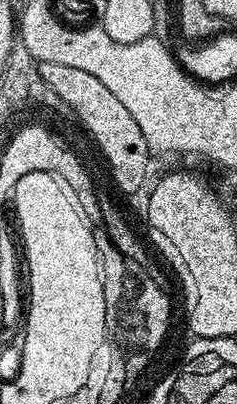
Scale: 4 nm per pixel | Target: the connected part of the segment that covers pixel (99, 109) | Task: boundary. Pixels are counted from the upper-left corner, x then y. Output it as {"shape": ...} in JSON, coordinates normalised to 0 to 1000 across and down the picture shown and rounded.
{"shape":[[[181,153],[160,161],[156,183],[181,208],[198,208],[198,215],[291,262],[304,290],[325,290],[359,309],[363,327],[392,339],[397,356],[426,369],[426,381],[460,408],[460,431],[477,438],[481,455],[527,480],[570,478],[629,431],[637,374],[553,277],[519,267],[519,255],[405,188],[384,188],[333,168],[300,168],[287,158]]]}

